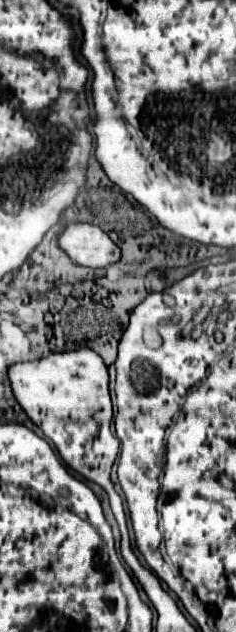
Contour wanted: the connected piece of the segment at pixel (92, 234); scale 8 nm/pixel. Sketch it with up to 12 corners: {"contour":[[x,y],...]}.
{"contour":[[89,222],[69,224],[59,246],[75,264],[105,268],[121,258]]}

